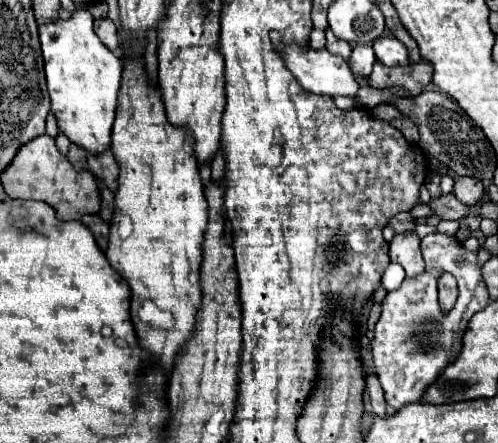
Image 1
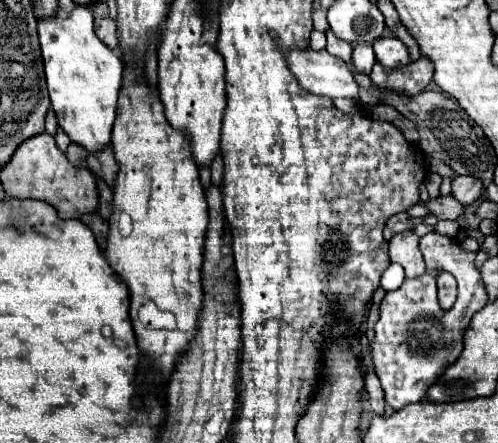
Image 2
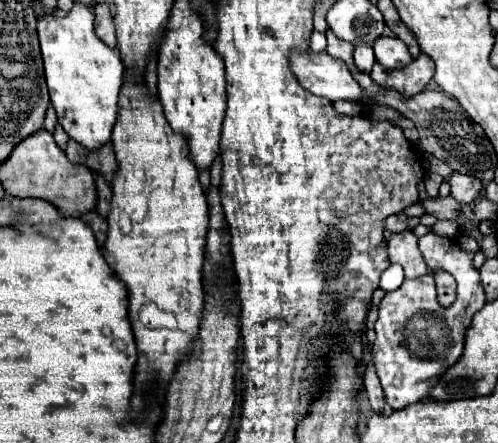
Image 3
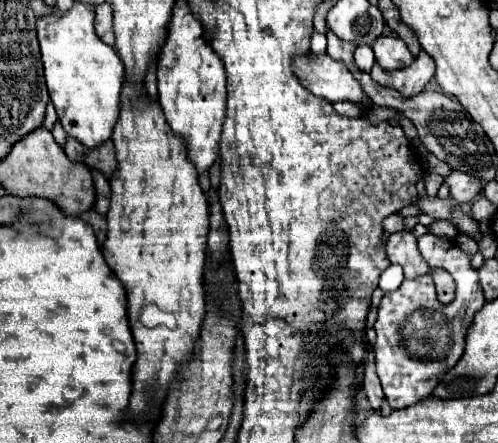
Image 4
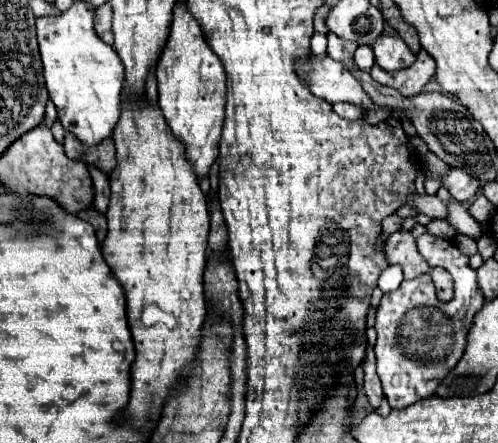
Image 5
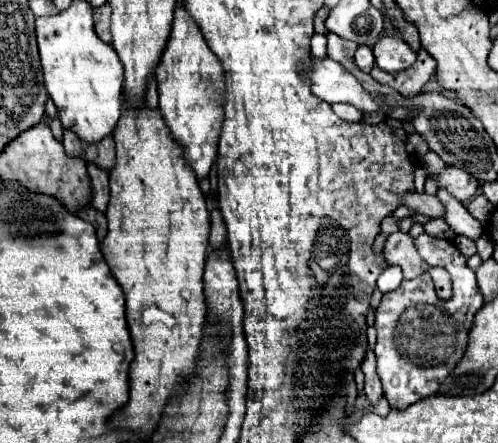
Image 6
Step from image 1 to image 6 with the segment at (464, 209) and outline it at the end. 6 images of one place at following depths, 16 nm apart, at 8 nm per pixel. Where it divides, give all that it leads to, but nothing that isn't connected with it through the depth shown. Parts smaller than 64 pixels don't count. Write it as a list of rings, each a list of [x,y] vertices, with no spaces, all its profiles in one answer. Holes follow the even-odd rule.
[[[412,192],[412,194],[404,196],[404,204],[410,206],[412,210],[416,210],[418,214],[426,214],[430,218],[444,218],[444,214],[446,214],[444,204],[438,200],[438,196]]]

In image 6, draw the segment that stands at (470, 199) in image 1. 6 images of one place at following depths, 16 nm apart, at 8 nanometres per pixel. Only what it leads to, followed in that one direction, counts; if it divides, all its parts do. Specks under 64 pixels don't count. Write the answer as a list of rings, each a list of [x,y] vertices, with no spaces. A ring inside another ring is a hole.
[[[450,166],[440,176],[437,176],[437,180],[440,180],[442,188],[446,188],[460,202],[472,200],[480,188],[480,182],[472,178],[468,172],[460,168],[450,168]]]

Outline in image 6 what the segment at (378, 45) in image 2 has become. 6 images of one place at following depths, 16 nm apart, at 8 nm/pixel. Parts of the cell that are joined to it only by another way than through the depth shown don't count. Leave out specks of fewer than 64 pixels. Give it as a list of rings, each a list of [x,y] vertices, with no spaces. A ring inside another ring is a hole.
[[[382,36],[372,50],[384,72],[400,72],[416,62],[416,54],[400,36]]]

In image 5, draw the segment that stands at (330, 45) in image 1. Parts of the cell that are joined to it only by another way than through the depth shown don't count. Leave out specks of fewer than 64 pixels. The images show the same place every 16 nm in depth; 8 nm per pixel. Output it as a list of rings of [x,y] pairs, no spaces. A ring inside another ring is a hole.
[[[328,32],[326,36],[328,36],[328,56],[334,58],[334,60],[344,62],[344,66],[346,66],[350,72],[358,74],[360,70],[356,68],[354,58],[352,58],[352,54],[354,54],[354,50],[356,50],[356,44],[352,44],[352,42],[348,42],[348,40],[342,40],[342,38],[338,38],[338,36],[332,34],[332,32]]]

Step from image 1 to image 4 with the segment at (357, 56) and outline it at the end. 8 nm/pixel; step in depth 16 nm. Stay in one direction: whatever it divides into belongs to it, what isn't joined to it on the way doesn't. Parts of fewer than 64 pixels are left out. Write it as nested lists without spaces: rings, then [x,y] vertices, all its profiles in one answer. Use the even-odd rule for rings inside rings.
[[[356,46],[354,50],[354,62],[358,66],[358,70],[362,72],[370,72],[372,64],[374,64],[374,52],[370,46]]]

